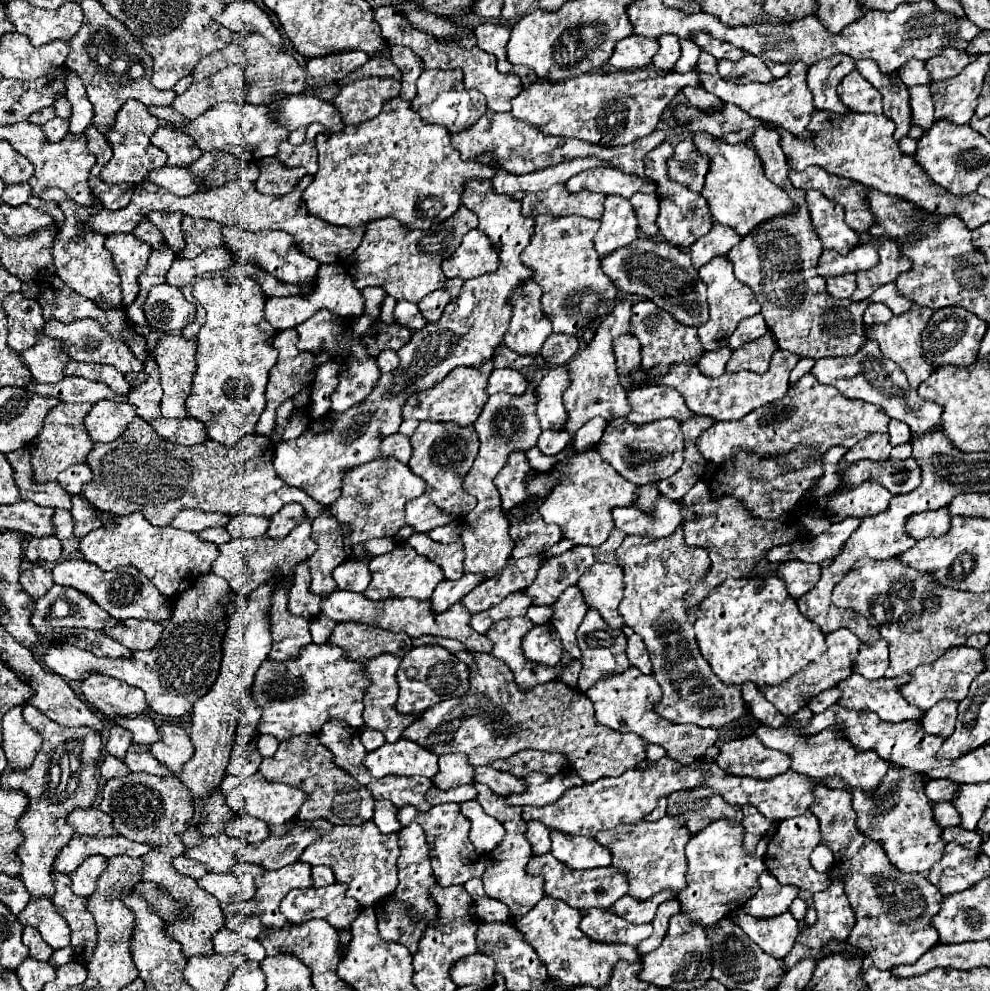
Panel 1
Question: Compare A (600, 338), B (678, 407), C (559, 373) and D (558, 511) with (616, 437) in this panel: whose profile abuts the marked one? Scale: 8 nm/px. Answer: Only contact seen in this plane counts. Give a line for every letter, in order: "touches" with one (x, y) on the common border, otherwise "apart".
A: touches (617, 418)
B: touches (652, 422)
C: apart
D: touches (614, 468)

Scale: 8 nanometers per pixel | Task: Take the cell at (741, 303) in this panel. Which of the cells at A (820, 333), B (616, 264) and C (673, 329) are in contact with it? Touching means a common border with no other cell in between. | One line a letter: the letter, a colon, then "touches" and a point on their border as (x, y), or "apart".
A: touches (744, 283)
B: touches (707, 297)
C: touches (700, 341)

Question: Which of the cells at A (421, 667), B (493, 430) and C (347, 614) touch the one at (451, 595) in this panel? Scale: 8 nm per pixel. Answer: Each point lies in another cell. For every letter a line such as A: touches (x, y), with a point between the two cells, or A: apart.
A: apart
B: touches (475, 573)
C: touches (442, 609)

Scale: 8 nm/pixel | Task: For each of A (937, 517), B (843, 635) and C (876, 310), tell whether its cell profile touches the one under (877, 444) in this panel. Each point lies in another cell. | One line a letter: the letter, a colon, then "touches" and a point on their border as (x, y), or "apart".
A: apart
B: apart
C: apart

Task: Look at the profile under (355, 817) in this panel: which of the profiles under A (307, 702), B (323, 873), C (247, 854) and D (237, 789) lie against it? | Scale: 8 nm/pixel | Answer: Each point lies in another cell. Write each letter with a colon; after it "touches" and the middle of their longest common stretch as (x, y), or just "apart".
A: touches (299, 734)
B: apart
C: touches (318, 818)
D: touches (288, 784)

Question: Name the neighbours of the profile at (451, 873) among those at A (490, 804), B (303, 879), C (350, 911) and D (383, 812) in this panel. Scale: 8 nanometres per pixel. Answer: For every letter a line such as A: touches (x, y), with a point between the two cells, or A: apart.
A: touches (485, 866)
B: apart
C: apart
D: touches (398, 818)

